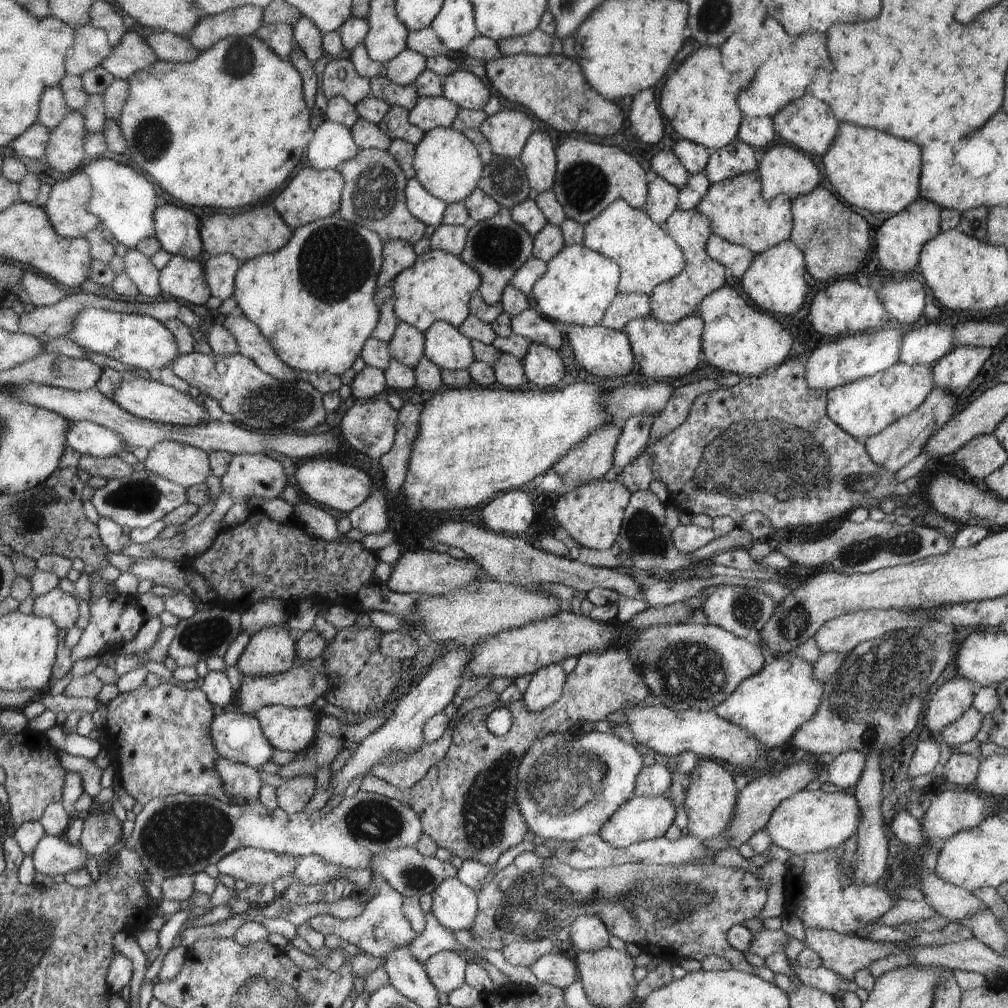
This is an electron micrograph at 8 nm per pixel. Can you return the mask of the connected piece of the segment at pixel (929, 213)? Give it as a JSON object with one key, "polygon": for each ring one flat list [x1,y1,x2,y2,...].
{"polygon":[[919,198,910,207,900,214,896,214,876,230,876,258,880,264,894,274,903,276,914,272,915,266,920,262,920,252,928,240,932,241,943,231,940,228,940,212,943,210,932,201]]}

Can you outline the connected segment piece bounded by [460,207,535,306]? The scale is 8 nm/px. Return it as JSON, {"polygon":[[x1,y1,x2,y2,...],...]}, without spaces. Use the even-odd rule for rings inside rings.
{"polygon":[[501,207,492,218,470,228,460,260,474,268,482,278,478,294,485,304,492,306,502,300,502,292,509,286,512,276,518,272,518,268,524,266,526,260,534,256,534,240,527,229,514,220,510,209,505,207]]}

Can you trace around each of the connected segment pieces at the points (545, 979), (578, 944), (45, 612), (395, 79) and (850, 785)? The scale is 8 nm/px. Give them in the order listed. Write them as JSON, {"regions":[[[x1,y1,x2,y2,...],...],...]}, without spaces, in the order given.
{"regions":[[[544,954,534,960,531,972,535,981,554,985,557,988,568,988,570,984,580,980,579,968,562,954]],[[584,914,570,925,569,939,577,951,594,951,609,946,610,934,598,916]],[[59,587,54,588,52,592,34,599,33,614,50,618,60,630,69,630,78,620,78,602,74,596,62,592]],[[406,48,386,64,387,80,396,85,410,86,427,70,427,58]],[[854,749,838,754,826,768,830,776,829,782,840,788,840,791,852,791,862,776,866,760,866,754]]]}

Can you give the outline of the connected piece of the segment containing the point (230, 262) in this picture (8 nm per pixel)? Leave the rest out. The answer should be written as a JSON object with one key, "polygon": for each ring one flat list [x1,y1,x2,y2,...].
{"polygon":[[232,254,210,257,204,266,204,273,211,297,225,301,234,295,236,274,242,266,243,262]]}

